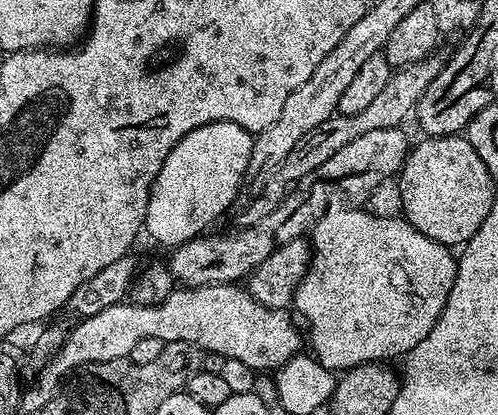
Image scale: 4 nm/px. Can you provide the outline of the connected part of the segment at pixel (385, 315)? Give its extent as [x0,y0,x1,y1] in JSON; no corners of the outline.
[294,200,458,372]

